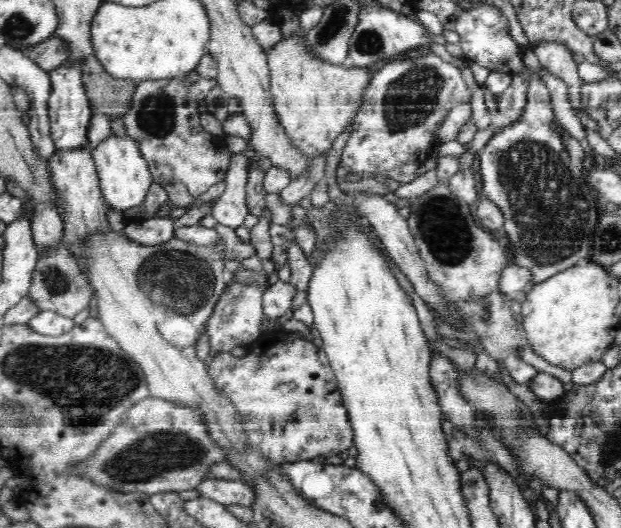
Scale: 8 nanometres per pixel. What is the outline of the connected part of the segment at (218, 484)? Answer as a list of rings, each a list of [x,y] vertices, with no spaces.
[[[201,478],[201,482],[197,482],[197,486],[193,489],[197,490],[199,497],[213,500],[222,505],[240,504],[241,506],[250,506],[253,502],[253,489],[245,485],[239,478]]]

